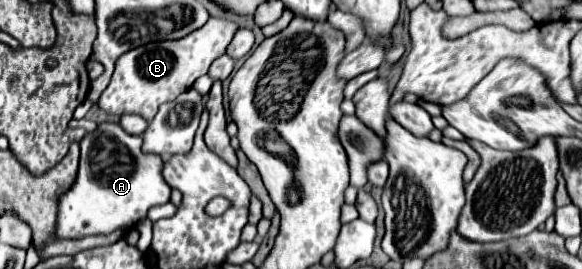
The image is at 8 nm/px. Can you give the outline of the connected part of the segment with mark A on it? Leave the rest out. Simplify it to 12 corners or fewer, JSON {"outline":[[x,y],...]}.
{"outline":[[118,124],[80,142],[58,238],[110,234],[170,200],[162,158]]}

